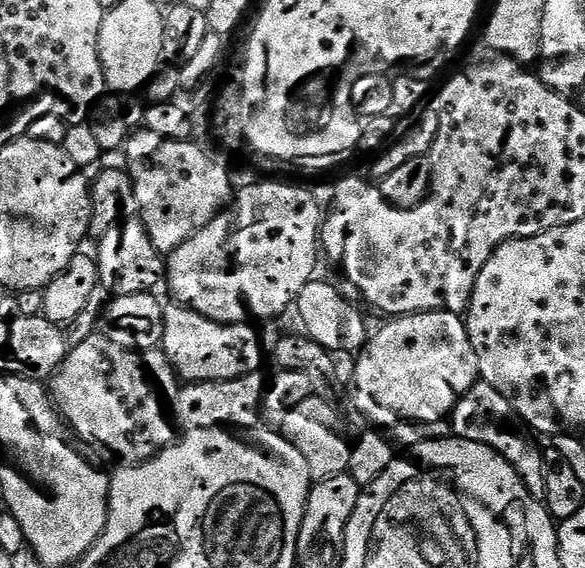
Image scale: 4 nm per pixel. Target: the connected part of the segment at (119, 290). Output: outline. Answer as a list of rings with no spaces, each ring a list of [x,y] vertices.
[[[128,218],[115,224],[106,234],[99,237],[100,244],[94,251],[94,259],[100,275],[100,288],[108,291],[112,296],[125,296],[126,294],[142,294],[152,292],[161,287],[166,276],[165,257],[150,242],[150,234],[144,229],[139,219]]]

